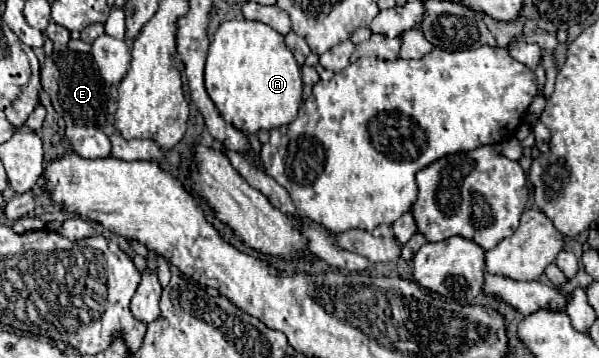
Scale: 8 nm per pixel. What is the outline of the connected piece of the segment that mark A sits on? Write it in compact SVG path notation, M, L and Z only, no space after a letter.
M229 20L217 28L205 64L205 86L223 120L245 134L257 134L259 130L271 130L291 124L297 118L303 90L301 66L285 46L285 38L271 26L251 20Z

